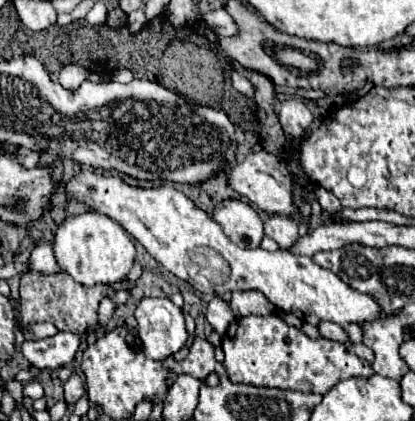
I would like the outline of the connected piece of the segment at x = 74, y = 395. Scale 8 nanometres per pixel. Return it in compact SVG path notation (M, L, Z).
M74 372L74 374L66 380L66 384L64 384L64 398L66 398L68 404L74 404L78 398L82 398L82 394L84 394L84 382L82 382L82 378Z

